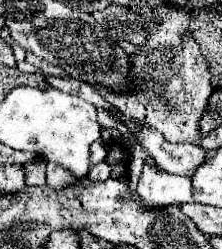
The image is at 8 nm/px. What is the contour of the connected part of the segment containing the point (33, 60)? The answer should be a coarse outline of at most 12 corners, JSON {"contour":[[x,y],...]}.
{"contour":[[26,54],[26,62],[50,76],[62,76],[60,68],[40,60],[38,56]]}

